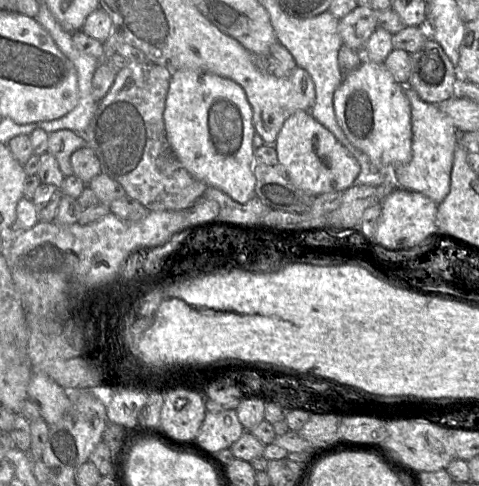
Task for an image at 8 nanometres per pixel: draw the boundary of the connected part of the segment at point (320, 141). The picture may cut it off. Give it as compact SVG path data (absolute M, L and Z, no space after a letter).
M296 111L285 120L274 148L292 184L311 196L345 191L356 183L360 172L358 161L310 111Z

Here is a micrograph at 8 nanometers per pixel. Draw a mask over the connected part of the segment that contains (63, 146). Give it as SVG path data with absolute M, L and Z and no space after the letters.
M71 130L48 133L47 152L55 157L64 177L73 175L70 163L72 153L85 146L84 133L75 133Z

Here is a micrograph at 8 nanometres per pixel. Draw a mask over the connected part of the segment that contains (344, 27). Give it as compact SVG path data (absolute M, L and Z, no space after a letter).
M357 6L339 20L338 33L342 44L363 54L363 48L376 28L376 11L365 6Z

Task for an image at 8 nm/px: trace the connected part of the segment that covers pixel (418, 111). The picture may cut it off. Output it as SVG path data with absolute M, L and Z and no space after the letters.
M405 87L409 100L412 127L412 156L410 161L393 171L390 184L376 187L402 188L419 192L440 204L450 191L454 151L458 143L458 130L441 106L423 101L414 90Z

